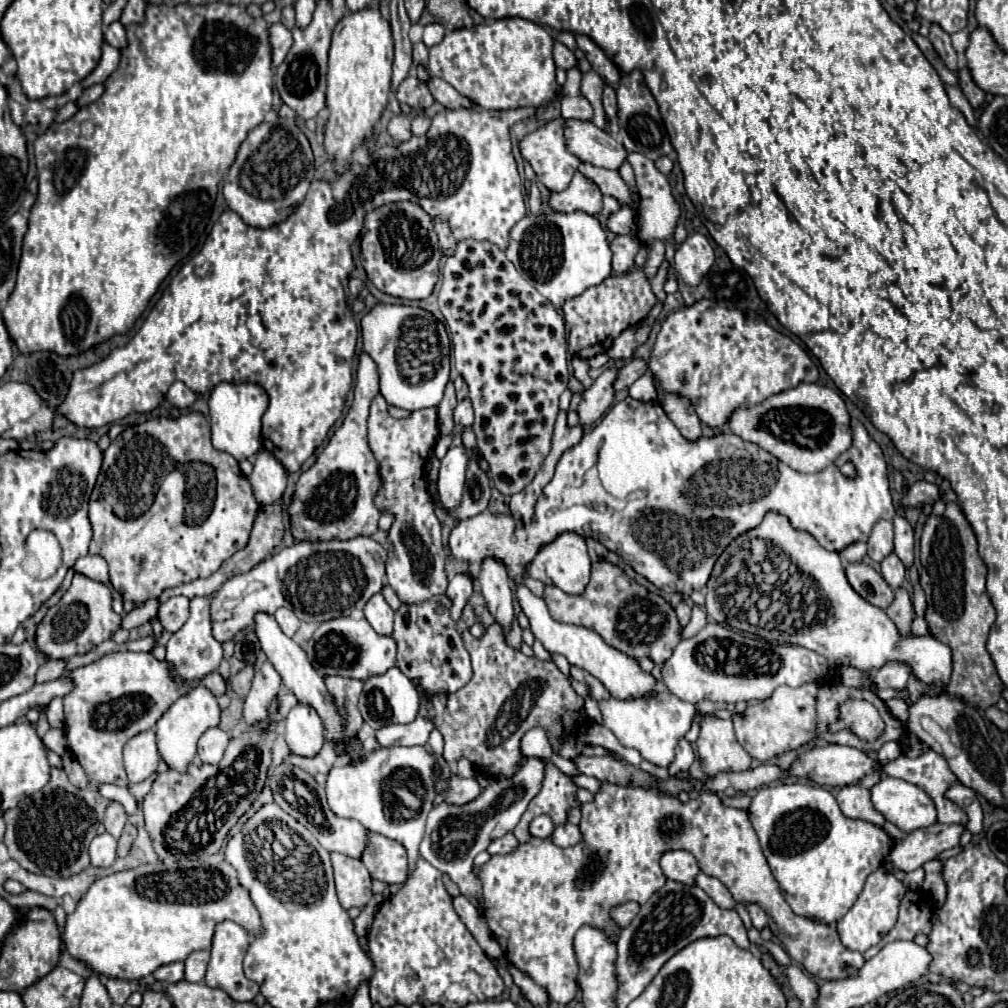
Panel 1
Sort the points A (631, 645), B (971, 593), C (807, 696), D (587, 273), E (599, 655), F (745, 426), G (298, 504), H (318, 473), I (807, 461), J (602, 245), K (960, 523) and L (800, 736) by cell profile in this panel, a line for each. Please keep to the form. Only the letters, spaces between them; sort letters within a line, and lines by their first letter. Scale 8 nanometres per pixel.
A
B K
C L
D J
E
F I
G H

